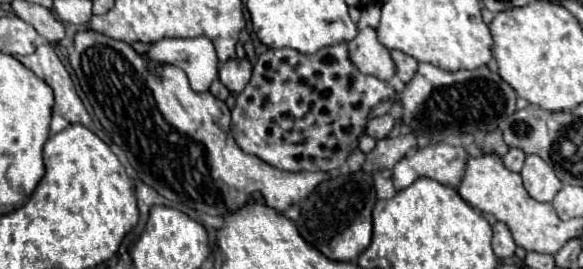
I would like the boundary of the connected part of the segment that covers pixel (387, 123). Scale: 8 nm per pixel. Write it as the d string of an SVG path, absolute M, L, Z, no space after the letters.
M386 113L386 115L382 115L382 117L370 119L366 133L368 133L370 137L374 137L374 139L384 139L384 137L392 131L392 127L394 127L394 117Z

